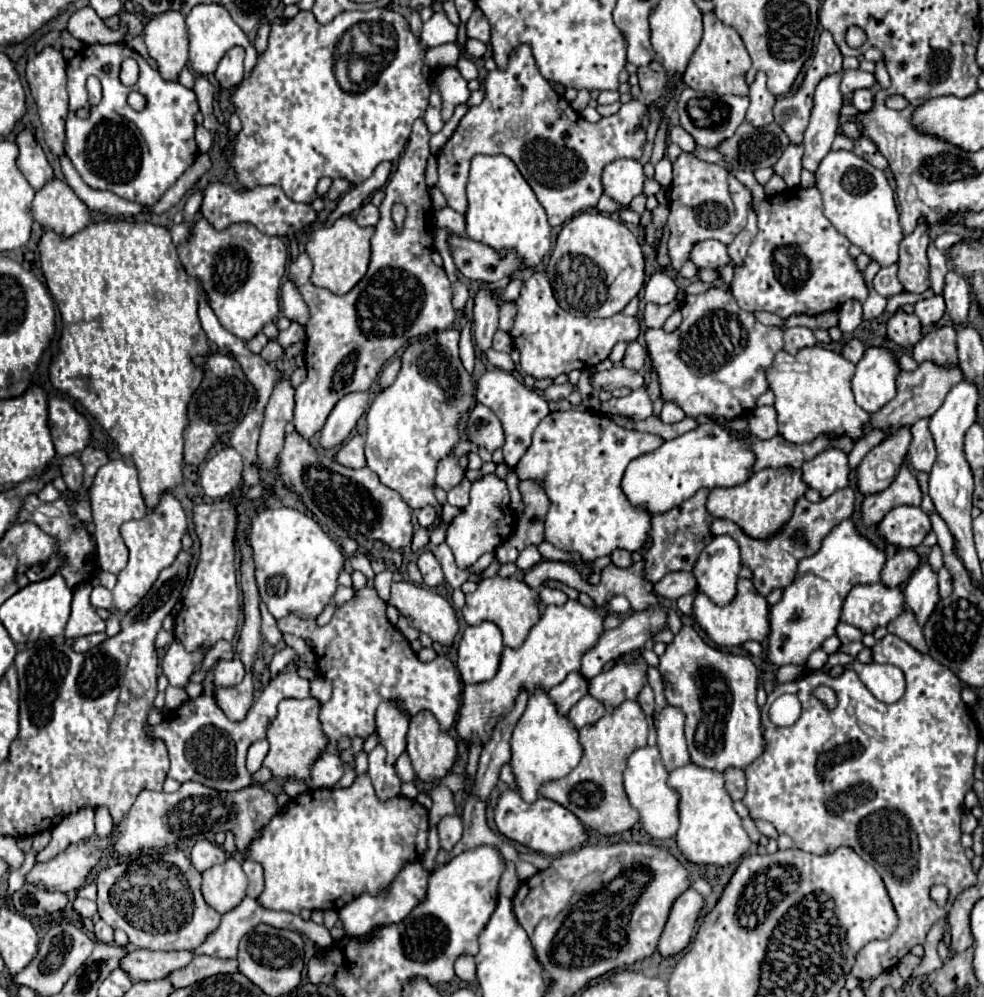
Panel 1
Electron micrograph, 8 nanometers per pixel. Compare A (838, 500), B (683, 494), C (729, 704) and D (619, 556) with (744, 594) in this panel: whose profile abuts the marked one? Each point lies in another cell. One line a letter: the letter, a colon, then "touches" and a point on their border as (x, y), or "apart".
A: touches (756, 589)
B: apart
C: touches (716, 646)
D: apart

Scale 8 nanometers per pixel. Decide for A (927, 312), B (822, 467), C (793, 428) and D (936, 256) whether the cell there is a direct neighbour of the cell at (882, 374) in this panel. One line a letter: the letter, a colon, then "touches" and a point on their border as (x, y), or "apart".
A: apart
B: apart
C: touches (854, 395)
D: apart

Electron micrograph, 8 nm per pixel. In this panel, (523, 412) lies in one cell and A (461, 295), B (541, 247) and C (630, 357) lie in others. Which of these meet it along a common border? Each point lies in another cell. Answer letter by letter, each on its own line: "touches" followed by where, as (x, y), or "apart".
A: apart
B: apart
C: apart

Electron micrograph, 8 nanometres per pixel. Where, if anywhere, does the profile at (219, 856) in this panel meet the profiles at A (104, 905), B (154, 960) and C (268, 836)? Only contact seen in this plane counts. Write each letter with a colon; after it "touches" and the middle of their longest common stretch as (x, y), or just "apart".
A: touches (194, 865)
B: apart
C: apart

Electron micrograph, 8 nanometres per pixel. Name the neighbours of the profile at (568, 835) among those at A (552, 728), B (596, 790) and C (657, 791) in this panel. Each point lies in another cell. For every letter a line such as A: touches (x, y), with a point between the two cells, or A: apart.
A: touches (523, 798)
B: touches (568, 809)
C: apart

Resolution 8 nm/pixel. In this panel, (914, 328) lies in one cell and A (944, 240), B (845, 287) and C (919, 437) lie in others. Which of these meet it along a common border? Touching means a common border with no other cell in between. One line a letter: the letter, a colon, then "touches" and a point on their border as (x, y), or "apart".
A: apart
B: apart
C: apart

